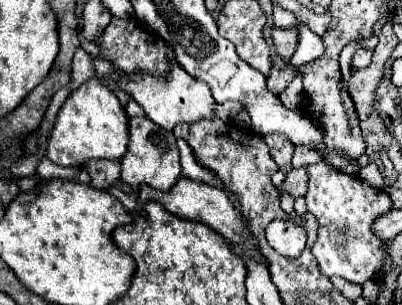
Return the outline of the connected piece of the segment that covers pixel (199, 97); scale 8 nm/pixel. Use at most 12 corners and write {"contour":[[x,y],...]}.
{"contour":[[195,78],[119,80],[163,130],[215,112],[233,120],[237,102],[217,104]]}

